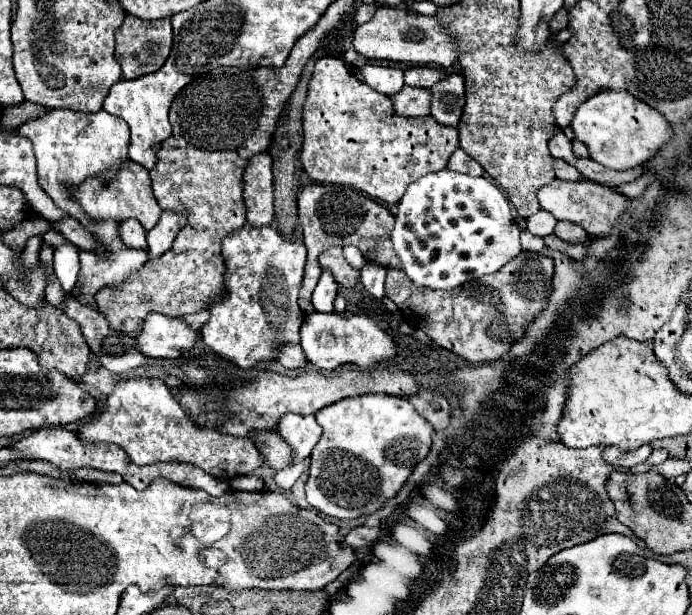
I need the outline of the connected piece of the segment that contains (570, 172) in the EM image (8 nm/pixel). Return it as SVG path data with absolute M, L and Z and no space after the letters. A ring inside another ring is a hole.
M555 159L555 173L563 181L579 181L579 179L583 179L581 173L573 165L569 165L565 161L559 161L559 159Z

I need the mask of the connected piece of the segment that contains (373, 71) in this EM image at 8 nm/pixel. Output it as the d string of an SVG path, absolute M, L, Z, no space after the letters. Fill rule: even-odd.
M365 65L357 71L357 79L373 87L383 95L393 95L403 89L403 71L395 67L381 67L381 65Z

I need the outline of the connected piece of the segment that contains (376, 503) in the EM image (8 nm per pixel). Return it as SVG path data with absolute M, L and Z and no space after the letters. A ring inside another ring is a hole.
M371 393L359 397L347 397L335 405L315 413L317 423L323 427L323 435L313 449L311 469L307 479L307 503L319 515L335 519L355 519L367 513L379 511L387 499L395 497L403 483L409 479L413 467L423 461L431 449L433 429L423 421L415 407L403 397Z

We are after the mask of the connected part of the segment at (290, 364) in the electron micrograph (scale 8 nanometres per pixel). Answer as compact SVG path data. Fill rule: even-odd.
M283 345L277 351L277 361L285 369L303 369L303 367L307 367L307 357L305 357L301 345Z

